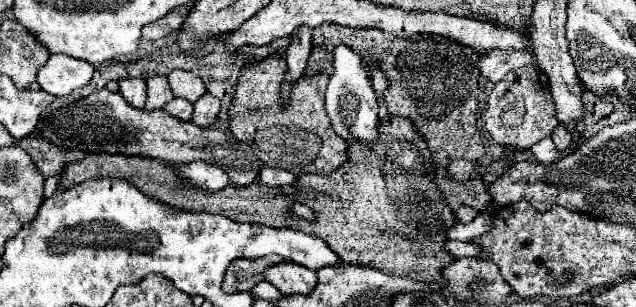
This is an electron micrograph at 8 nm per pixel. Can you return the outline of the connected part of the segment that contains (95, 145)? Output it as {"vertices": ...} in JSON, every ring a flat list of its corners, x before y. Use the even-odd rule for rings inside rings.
{"vertices":[[101,89,89,97,67,105,53,113,51,119,41,119,37,133,55,145,65,145,69,149,77,147,91,153,123,153,123,155,145,155,153,159,163,159,169,163,189,163,193,159,203,159,221,167,235,185,251,185,257,181,263,163,257,159,253,149,239,141,231,131,203,129,191,121,173,119,165,115,163,109,143,111,131,107,119,93]]}

